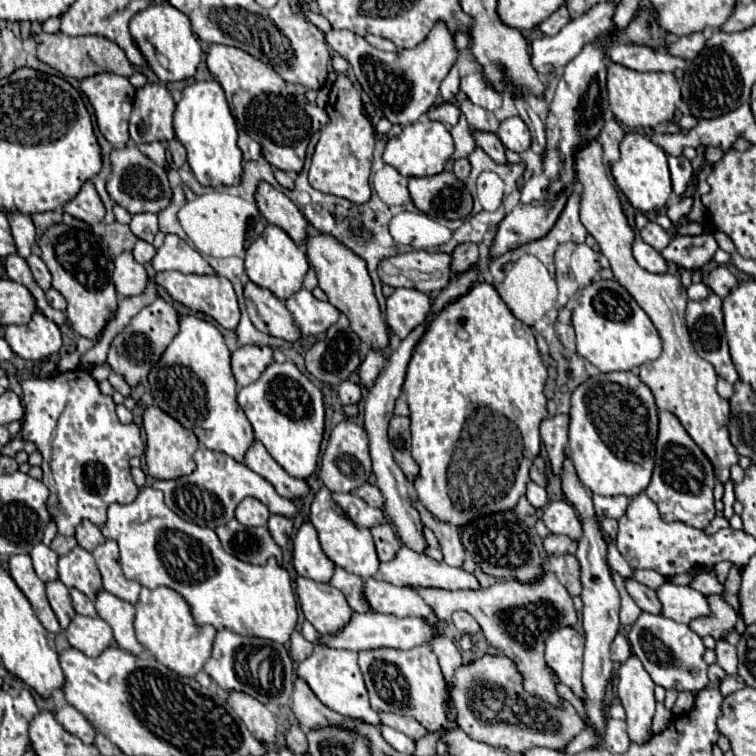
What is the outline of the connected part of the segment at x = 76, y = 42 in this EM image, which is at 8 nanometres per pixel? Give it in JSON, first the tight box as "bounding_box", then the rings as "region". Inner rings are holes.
{"bounding_box":[33,33,133,79],"region":[[[37,33],[33,35],[35,43],[37,43],[37,57],[51,65],[53,69],[57,69],[61,75],[65,77],[75,77],[75,79],[85,79],[91,77],[95,73],[103,73],[103,71],[111,71],[123,77],[131,77],[133,75],[133,65],[127,61],[123,49],[119,49],[119,45],[115,45],[113,41],[109,41],[107,37],[99,37],[99,35],[83,35],[83,37],[69,37],[65,33]]]}

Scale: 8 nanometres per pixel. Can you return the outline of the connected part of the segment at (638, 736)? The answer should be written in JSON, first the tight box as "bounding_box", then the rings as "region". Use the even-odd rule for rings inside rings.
{"bounding_box":[617,655,655,743],"region":[[[629,655],[619,667],[617,695],[627,711],[627,733],[631,741],[643,743],[651,737],[651,719],[655,713],[653,687],[655,683],[643,663],[635,655]]]}

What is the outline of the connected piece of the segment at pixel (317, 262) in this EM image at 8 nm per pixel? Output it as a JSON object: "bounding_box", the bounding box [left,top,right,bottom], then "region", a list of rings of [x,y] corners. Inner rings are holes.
{"bounding_box":[305,233,389,349],"region":[[[329,233],[309,235],[305,239],[305,247],[307,247],[309,265],[315,269],[319,287],[327,293],[329,303],[347,315],[347,319],[351,321],[351,329],[361,337],[363,343],[367,343],[373,349],[389,347],[389,333],[387,333],[379,303],[373,293],[373,283],[367,273],[365,259],[355,255],[349,247],[345,247],[341,241],[337,241]]]}

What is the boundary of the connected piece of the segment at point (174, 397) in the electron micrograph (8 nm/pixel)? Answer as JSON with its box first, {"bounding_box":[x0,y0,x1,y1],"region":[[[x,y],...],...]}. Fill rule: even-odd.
{"bounding_box":[147,315,255,461],"region":[[[181,315],[179,333],[147,375],[147,389],[155,405],[185,429],[203,429],[219,451],[243,461],[243,449],[247,449],[255,437],[251,433],[251,423],[243,417],[239,405],[235,405],[237,385],[231,377],[231,353],[221,331],[213,323],[195,315]]]}

